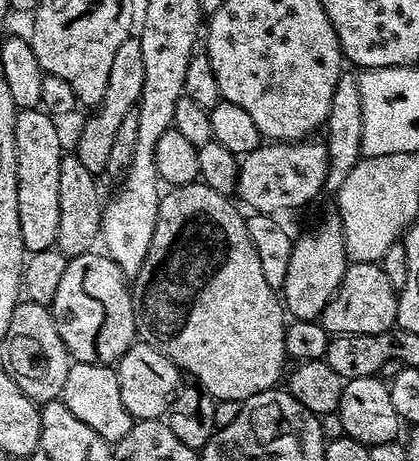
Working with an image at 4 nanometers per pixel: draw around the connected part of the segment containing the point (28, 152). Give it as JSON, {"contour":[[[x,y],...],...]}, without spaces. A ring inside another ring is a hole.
{"contour":[[[33,108],[30,110],[20,110],[16,116],[16,179],[18,180],[18,212],[20,213],[20,231],[22,232],[22,240],[24,241],[25,251],[42,252],[43,250],[51,250],[56,245],[56,237],[58,236],[58,164],[62,157],[62,149],[60,150],[60,134],[56,131],[53,115],[45,114],[43,109]]]}

